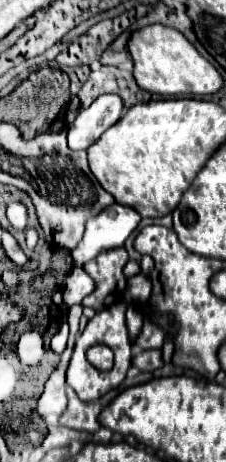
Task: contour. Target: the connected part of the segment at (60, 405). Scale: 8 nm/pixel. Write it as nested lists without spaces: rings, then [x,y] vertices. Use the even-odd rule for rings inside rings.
[[[71,334],[71,340],[67,342],[67,348],[65,352],[61,354],[61,362],[59,366],[51,372],[51,376],[47,378],[45,382],[45,390],[37,402],[37,408],[35,412],[45,418],[45,422],[55,422],[67,408],[67,394],[65,394],[65,372],[67,372],[67,364],[69,364],[69,358],[71,358],[71,352],[73,352],[73,336]]]

